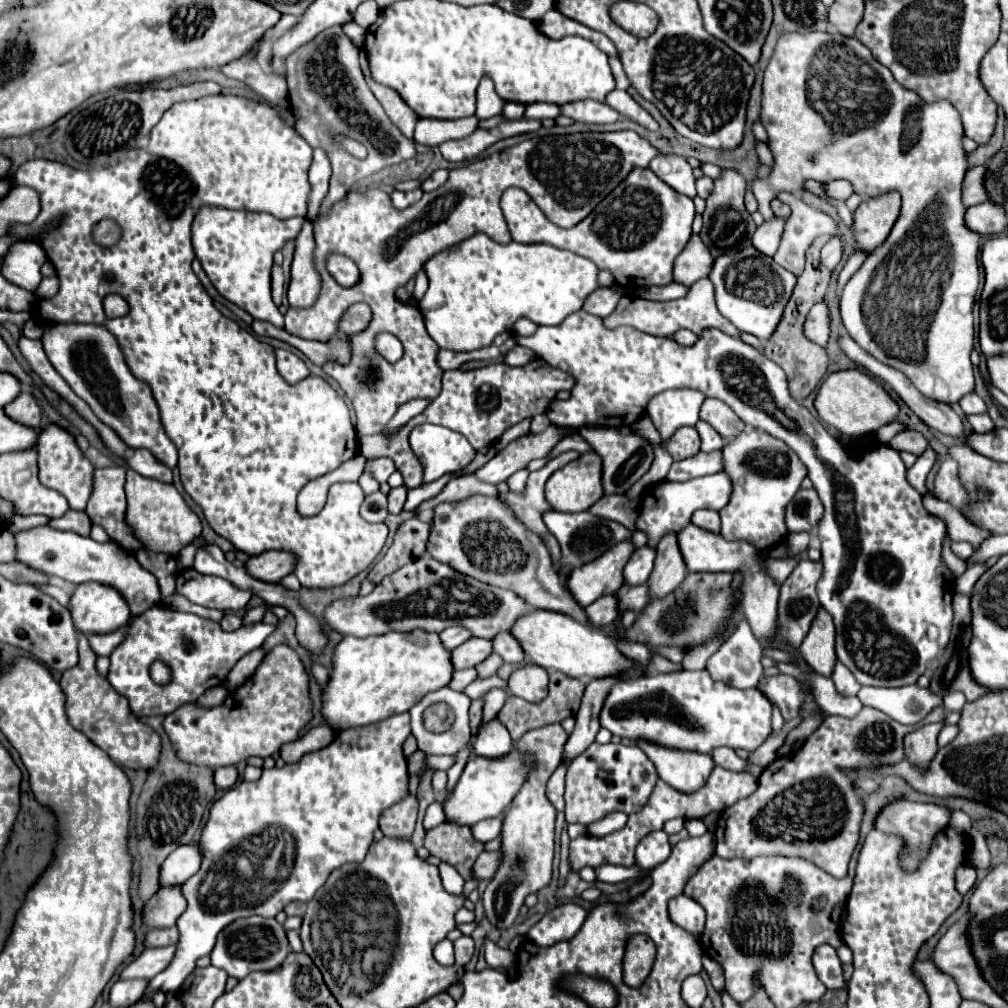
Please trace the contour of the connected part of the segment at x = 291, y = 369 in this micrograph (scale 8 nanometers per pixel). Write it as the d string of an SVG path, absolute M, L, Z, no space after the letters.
M276 350L276 360L278 360L278 372L288 384L296 384L310 374L306 364L288 350Z

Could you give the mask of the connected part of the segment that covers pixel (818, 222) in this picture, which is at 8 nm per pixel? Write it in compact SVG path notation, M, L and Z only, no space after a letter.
M780 192L777 196L791 207L790 218L784 226L778 252L774 262L790 270L794 276L800 276L804 270L804 254L817 234L838 234L838 224L824 212L810 208L796 194Z

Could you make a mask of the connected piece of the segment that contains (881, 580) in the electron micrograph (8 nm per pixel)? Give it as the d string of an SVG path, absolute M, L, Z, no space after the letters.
M580 310L570 314L558 326L540 326L536 334L528 338L514 334L514 340L516 344L534 350L550 366L576 378L570 398L554 400L546 412L556 426L632 426L644 414L652 396L668 388L688 386L726 402L748 426L784 440L806 464L808 478L824 504L824 518L818 526L824 572L816 584L816 592L820 604L834 616L838 660L850 668L862 686L906 686L916 684L928 664L944 652L952 628L950 602L954 596L954 576L942 560L946 526L924 510L920 494L916 494L906 480L906 466L898 450L890 446L874 446L862 458L848 458L840 442L790 396L784 370L760 350L738 338L728 338L720 334L720 330L704 330L702 338L686 348L672 338L652 338L630 326L608 330L602 324L602 318Z

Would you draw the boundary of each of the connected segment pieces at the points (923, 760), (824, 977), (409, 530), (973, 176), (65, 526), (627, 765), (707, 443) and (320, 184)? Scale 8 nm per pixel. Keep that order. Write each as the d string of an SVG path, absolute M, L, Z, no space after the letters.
M944 720L936 722L936 724L926 724L920 726L918 730L910 732L904 738L904 748L906 748L906 760L926 768L928 762L936 756L938 752L938 734L944 728Z
M828 944L818 946L814 952L814 968L826 988L830 990L846 988L846 978L842 976L842 962L836 954L836 948Z
M410 518L404 524L400 524L392 546L388 548L386 556L376 562L376 566L368 572L368 576L362 580L360 594L366 596L374 590L374 586L388 574L396 572L408 562L414 562L426 552L426 542L430 534L430 524L420 522L418 518Z
M976 166L968 170L964 178L964 206L974 206L988 200L988 192L984 188L984 176L986 176L984 166Z
M68 510L62 518L56 518L50 522L52 528L56 530L70 530L70 532L76 532L80 536L88 536L90 534L90 520L86 518L84 512L78 512L78 510Z
M594 742L584 754L580 754L580 758L574 758L568 766L568 772L566 772L566 822L578 822L578 824L584 824L588 826L590 822L596 822L600 818L604 818L606 814L610 812L626 812L626 814L632 814L640 808L644 808L644 804L648 802L648 796L656 784L656 768L654 764L648 760L648 756L636 746L636 744L598 744Z
M704 420L696 422L696 430L702 438L702 450L704 452L712 452L712 450L718 450L718 448L724 446L724 440L720 438L720 434L716 430L712 430L712 426L706 424Z
M314 150L314 160L310 166L310 194L308 194L308 212L306 218L314 220L320 212L320 204L328 194L328 180L330 180L330 160L324 156L324 150Z

